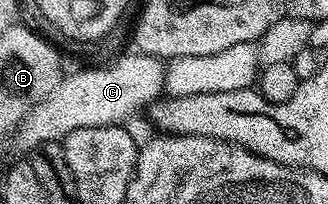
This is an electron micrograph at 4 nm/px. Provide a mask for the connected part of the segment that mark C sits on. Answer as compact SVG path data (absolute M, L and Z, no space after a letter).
M123 52L106 64L95 64L76 74L68 73L59 86L19 123L17 139L24 152L30 152L43 142L62 142L64 136L77 128L117 126L126 123L135 113L147 107L164 93L164 63L160 59L138 52Z

